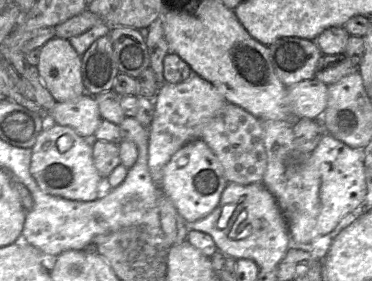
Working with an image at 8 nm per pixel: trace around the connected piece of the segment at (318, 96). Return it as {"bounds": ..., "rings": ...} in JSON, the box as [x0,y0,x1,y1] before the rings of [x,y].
{"bounds":[287,78,328,119],"rings":[[[313,78],[290,87],[287,92],[296,118],[320,119],[328,103],[328,86]]]}

